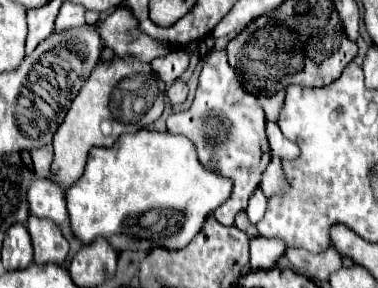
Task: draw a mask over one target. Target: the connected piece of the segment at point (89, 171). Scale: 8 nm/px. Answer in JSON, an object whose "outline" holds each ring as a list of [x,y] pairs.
{"outline":[[[142,129],[138,131],[136,135],[126,135],[126,137],[120,137],[118,139],[118,145],[106,149],[106,147],[94,147],[90,149],[88,153],[88,163],[86,163],[86,171],[84,175],[70,187],[70,191],[66,193],[66,203],[68,203],[68,215],[70,215],[70,223],[72,223],[72,233],[74,237],[82,243],[82,245],[90,245],[94,243],[98,237],[104,237],[108,241],[108,245],[116,251],[116,253],[122,253],[122,251],[152,251],[154,247],[164,247],[164,249],[180,249],[184,245],[188,245],[192,241],[192,237],[202,229],[202,223],[204,219],[218,207],[222,205],[222,201],[226,201],[226,197],[230,197],[230,191],[232,191],[232,185],[230,181],[218,177],[214,171],[206,171],[200,163],[198,163],[198,157],[194,153],[194,145],[190,141],[186,141],[186,137],[180,137],[180,135],[172,135],[172,133],[158,133],[158,131],[148,131],[148,129]]]}

